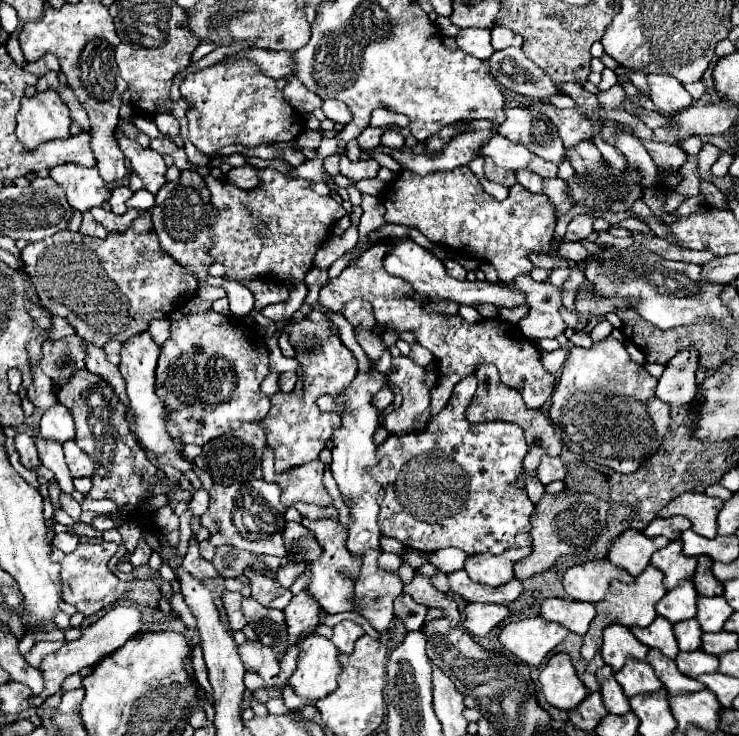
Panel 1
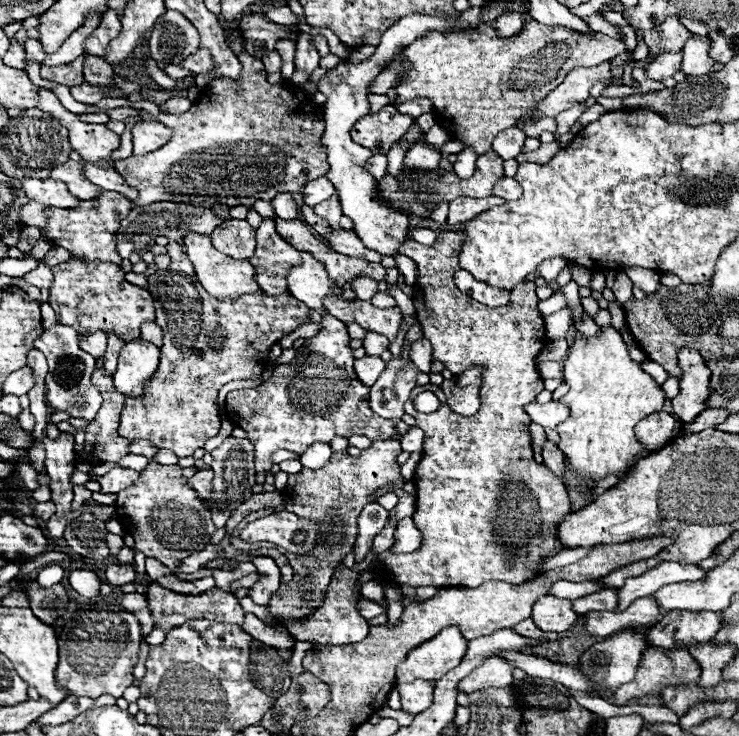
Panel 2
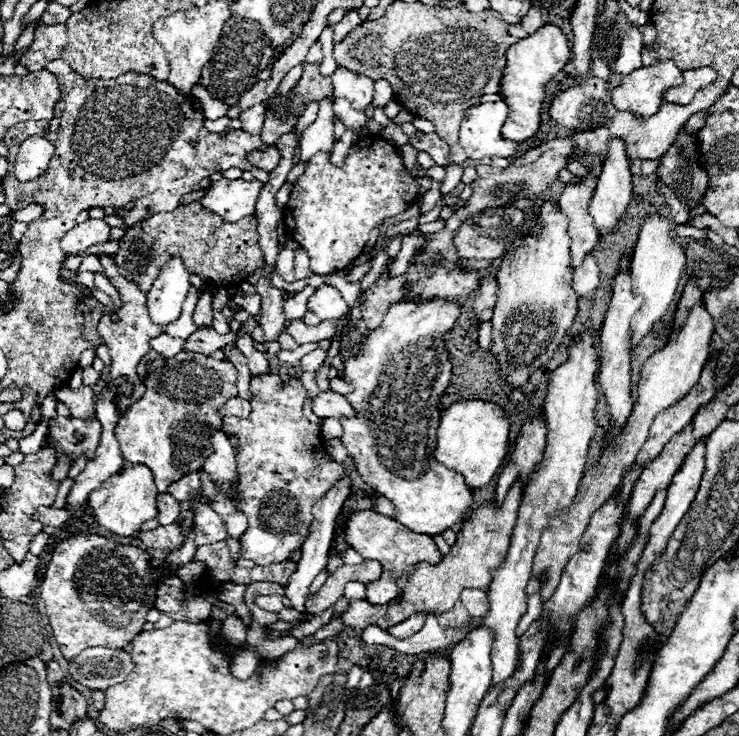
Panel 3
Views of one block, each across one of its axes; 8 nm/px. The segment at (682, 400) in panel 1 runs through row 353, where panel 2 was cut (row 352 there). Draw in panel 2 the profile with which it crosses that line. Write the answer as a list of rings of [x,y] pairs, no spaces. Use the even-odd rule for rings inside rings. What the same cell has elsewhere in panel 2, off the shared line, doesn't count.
[[[678,350],[678,364],[682,368],[680,394],[672,400],[674,414],[684,422],[694,422],[696,414],[706,410],[706,402],[712,394],[710,390],[710,370],[696,350]]]

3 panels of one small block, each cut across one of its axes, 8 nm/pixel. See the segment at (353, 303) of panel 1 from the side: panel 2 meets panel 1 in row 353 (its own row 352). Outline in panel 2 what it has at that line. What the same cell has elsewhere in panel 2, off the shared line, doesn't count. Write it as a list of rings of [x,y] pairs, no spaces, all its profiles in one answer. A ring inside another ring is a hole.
[[[366,332],[366,338],[364,338],[364,350],[368,356],[380,356],[384,350],[388,350],[388,338],[380,336],[380,334],[374,334],[374,332]]]

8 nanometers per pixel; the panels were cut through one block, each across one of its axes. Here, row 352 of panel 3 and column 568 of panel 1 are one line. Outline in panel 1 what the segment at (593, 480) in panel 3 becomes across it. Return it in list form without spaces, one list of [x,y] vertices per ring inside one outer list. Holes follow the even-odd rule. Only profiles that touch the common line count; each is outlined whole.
[[[564,652],[548,660],[546,668],[540,672],[540,684],[546,702],[560,710],[576,708],[590,692],[578,678],[570,656]]]

